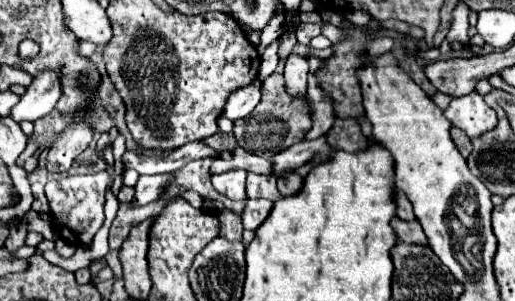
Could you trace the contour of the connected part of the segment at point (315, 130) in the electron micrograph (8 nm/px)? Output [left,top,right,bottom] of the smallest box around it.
[303,58,333,140]

